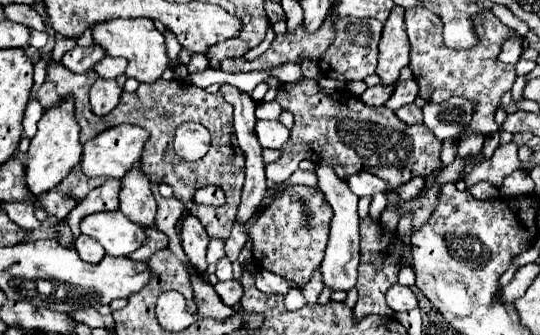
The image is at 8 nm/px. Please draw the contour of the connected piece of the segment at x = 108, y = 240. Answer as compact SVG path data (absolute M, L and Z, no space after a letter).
M120 210L114 212L98 212L90 214L80 224L82 234L92 236L98 240L108 256L120 258L128 256L130 252L138 250L142 242L146 242L146 230L144 226L134 226Z

